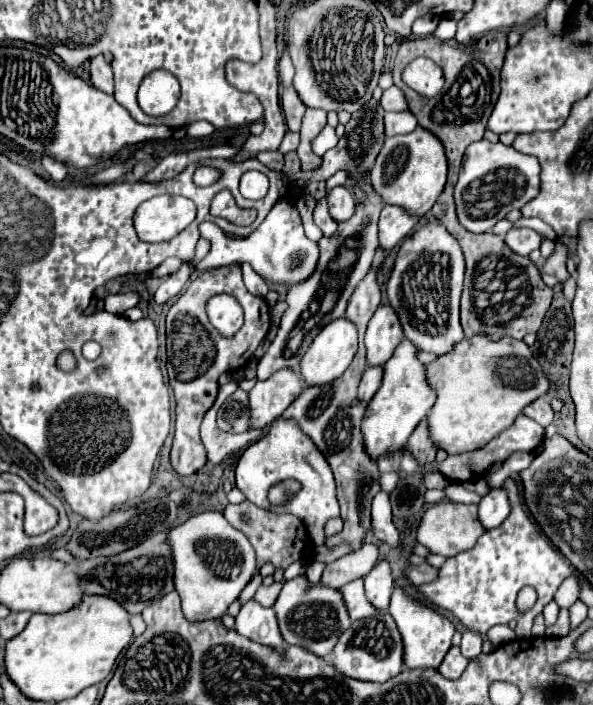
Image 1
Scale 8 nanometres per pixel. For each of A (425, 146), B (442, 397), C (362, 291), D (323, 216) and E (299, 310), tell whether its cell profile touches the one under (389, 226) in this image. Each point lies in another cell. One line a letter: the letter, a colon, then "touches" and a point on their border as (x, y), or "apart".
A: touches (403, 210)
B: apart
C: touches (383, 249)
D: apart
E: touches (377, 225)

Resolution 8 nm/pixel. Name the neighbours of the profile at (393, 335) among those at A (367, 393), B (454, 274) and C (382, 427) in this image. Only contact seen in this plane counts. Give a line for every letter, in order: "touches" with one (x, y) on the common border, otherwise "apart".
A: touches (374, 367)
B: touches (398, 319)
C: touches (393, 352)

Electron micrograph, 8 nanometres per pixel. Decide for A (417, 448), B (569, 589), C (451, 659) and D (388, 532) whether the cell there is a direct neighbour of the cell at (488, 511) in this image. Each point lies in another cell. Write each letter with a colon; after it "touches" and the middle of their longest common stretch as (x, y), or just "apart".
A: apart
B: apart
C: apart
D: apart

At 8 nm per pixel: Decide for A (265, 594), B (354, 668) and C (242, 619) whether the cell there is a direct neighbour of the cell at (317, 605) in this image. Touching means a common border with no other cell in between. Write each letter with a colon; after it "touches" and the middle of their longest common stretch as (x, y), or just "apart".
A: touches (278, 595)
B: touches (337, 640)
C: touches (279, 627)

